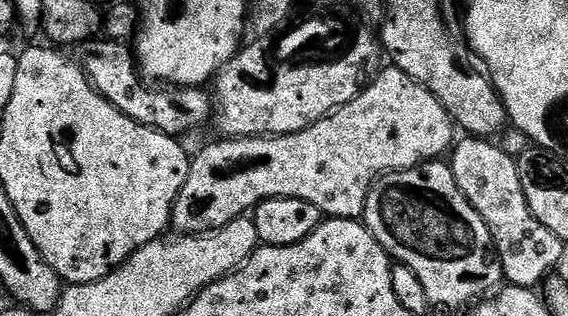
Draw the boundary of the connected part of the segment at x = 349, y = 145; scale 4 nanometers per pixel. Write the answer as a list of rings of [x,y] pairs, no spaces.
[[[380,68],[352,101],[333,110],[317,123],[305,127],[305,131],[280,137],[215,139],[212,145],[194,154],[191,157],[189,179],[185,179],[185,187],[181,187],[171,212],[174,232],[179,235],[214,233],[239,217],[250,214],[263,201],[278,197],[292,197],[313,203],[313,207],[317,207],[320,214],[328,218],[359,219],[363,216],[371,184],[378,177],[442,158],[456,140],[457,129],[450,115],[434,95],[418,85],[412,77],[405,75],[405,71],[386,68]]]

